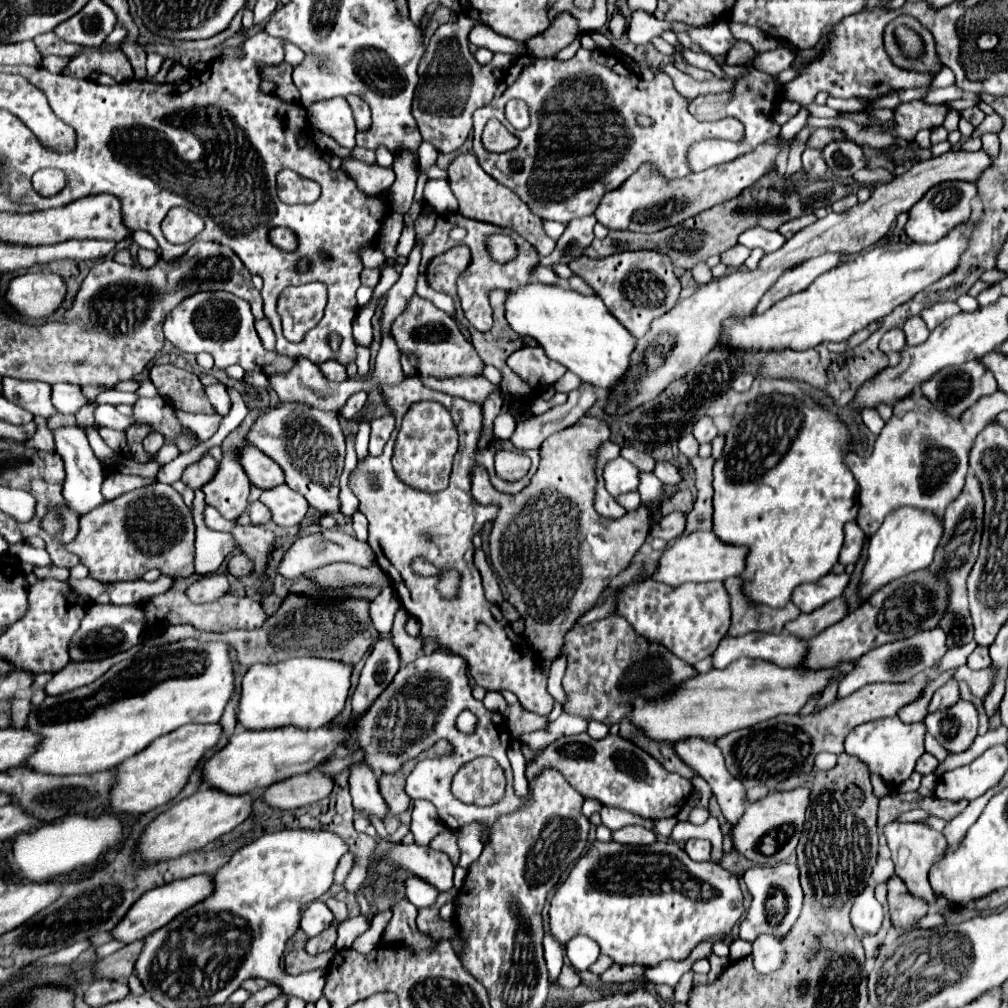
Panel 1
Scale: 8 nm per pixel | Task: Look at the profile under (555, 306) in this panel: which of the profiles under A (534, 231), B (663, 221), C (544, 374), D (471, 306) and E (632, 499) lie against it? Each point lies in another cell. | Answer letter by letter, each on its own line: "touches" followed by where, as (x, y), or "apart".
A: apart
B: apart
C: touches (551, 358)
D: touches (517, 284)
E: apart

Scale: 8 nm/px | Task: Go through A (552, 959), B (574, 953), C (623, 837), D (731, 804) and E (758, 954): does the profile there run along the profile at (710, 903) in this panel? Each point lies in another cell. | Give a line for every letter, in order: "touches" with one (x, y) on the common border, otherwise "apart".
A: touches (557, 939)
B: touches (589, 937)
C: touches (634, 844)
D: apart
E: apart

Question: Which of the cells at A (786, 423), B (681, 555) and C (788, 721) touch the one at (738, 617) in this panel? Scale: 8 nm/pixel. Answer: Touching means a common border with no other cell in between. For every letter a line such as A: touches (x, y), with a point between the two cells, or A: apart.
A: touches (757, 604)
B: touches (730, 577)
C: apart

